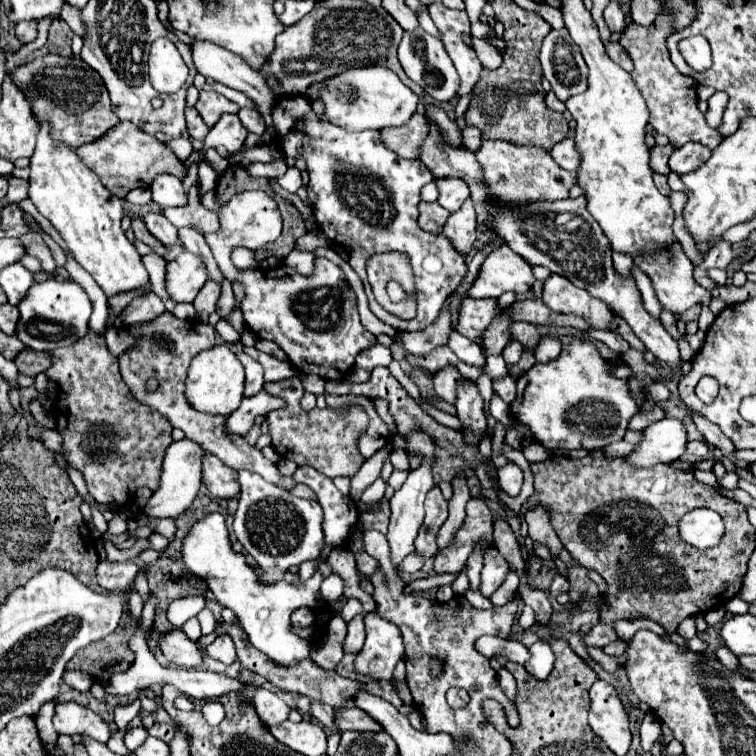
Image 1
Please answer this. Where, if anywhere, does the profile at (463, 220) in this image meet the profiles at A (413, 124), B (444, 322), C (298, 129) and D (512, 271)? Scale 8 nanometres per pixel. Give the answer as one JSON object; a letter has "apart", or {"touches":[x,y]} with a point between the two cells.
{"A":"apart","B":"apart","C":{"touches":[452,244]},"D":"apart"}

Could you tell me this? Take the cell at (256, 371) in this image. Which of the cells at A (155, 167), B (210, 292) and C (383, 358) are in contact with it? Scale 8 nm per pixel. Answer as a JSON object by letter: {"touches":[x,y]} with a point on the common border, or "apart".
{"A":"apart","B":"apart","C":"apart"}

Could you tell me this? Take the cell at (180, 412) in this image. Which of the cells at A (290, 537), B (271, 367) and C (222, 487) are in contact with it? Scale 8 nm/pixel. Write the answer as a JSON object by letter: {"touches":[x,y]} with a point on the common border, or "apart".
{"A":{"touches":[264,478]},"B":"apart","C":{"touches":[222,461]}}

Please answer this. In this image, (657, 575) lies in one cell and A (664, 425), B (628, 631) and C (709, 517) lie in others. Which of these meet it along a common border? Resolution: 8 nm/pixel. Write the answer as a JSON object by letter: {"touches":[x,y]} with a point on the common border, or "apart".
{"A":{"touches":[643,467]},"B":{"touches":[642,618]},"C":{"touches":[693,546]}}

